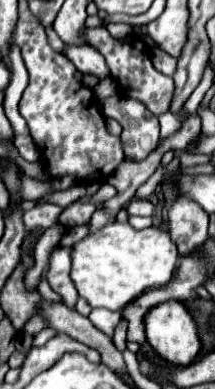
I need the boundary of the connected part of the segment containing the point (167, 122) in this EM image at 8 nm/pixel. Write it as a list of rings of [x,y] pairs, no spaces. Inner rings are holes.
[[[165,112],[159,116],[159,122],[161,122],[161,140],[171,136],[175,130],[181,128],[181,118],[171,114],[171,112]]]

